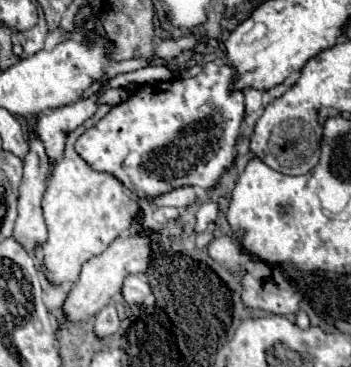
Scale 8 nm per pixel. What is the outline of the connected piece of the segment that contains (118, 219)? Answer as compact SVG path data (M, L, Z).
M100 106L90 120L68 134L64 156L54 164L50 172L50 186L46 188L42 198L48 240L42 242L38 248L42 252L40 270L44 274L50 274L52 284L74 284L80 276L82 264L88 262L92 256L102 254L112 240L116 240L124 230L130 228L134 216L138 216L138 212L142 212L144 208L140 200L132 200L124 194L120 180L116 180L112 174L92 170L74 150L74 142L78 140L78 136L94 126L108 110L110 106Z

